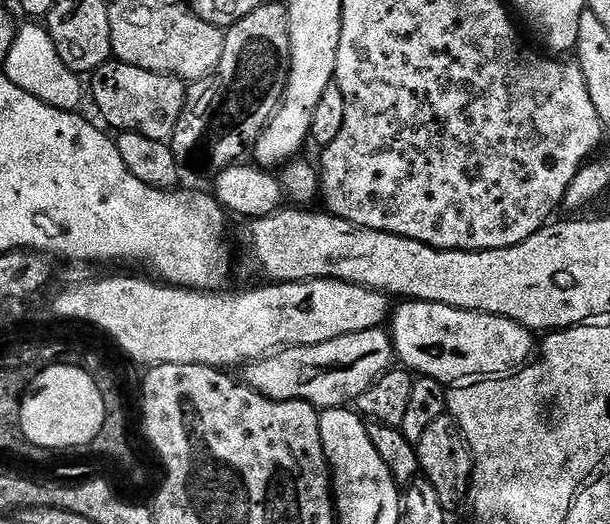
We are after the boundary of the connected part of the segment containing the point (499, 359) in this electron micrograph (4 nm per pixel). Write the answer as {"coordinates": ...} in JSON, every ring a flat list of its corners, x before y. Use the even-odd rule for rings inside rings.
{"coordinates":[[407,300,399,305,403,306,396,310,394,307,389,318,396,359,424,378,444,384,463,384,484,376,506,376,528,365,536,353,536,335,508,318,436,302]]}

